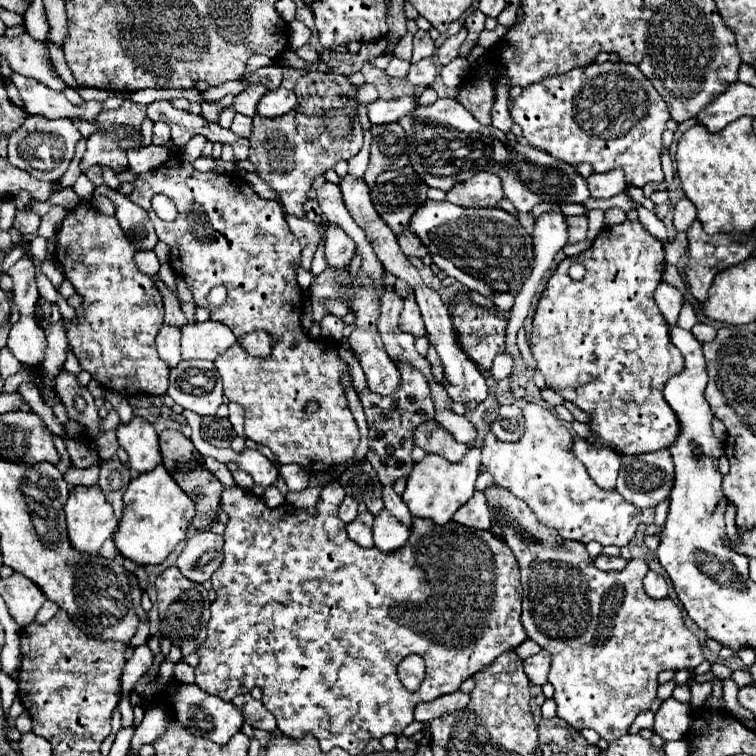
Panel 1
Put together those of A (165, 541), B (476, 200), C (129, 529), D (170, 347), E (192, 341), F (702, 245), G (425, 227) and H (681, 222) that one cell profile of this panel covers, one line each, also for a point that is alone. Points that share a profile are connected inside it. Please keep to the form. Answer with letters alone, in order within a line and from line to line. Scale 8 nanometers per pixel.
A C
B
D
E
F
G
H

